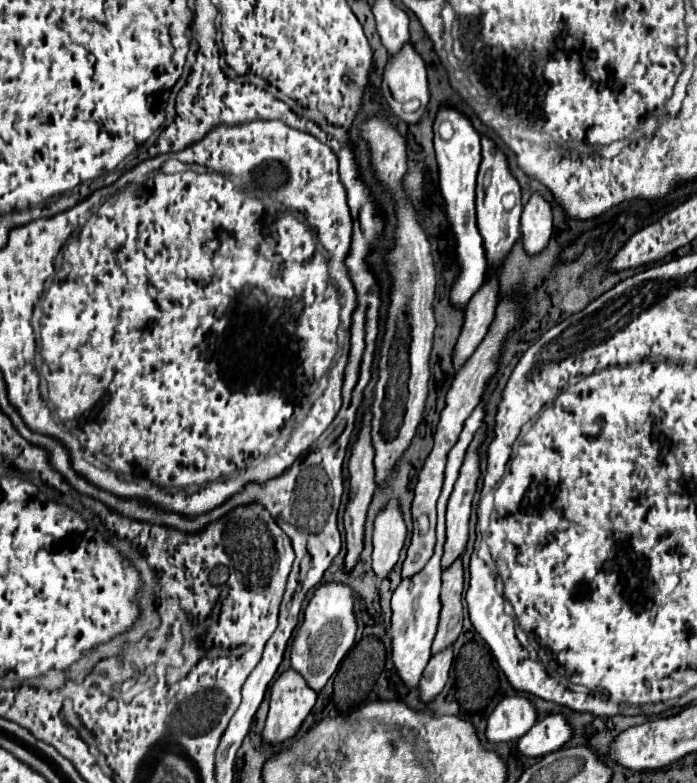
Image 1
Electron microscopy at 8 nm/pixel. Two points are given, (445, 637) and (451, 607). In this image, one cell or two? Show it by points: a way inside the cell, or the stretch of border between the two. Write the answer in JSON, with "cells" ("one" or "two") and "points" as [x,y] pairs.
{"cells":"one","points":[[444,622]]}

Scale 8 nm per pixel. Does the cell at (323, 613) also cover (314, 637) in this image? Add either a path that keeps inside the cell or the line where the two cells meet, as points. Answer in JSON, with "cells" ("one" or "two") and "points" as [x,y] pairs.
{"cells":"one","points":[[318,625]]}

